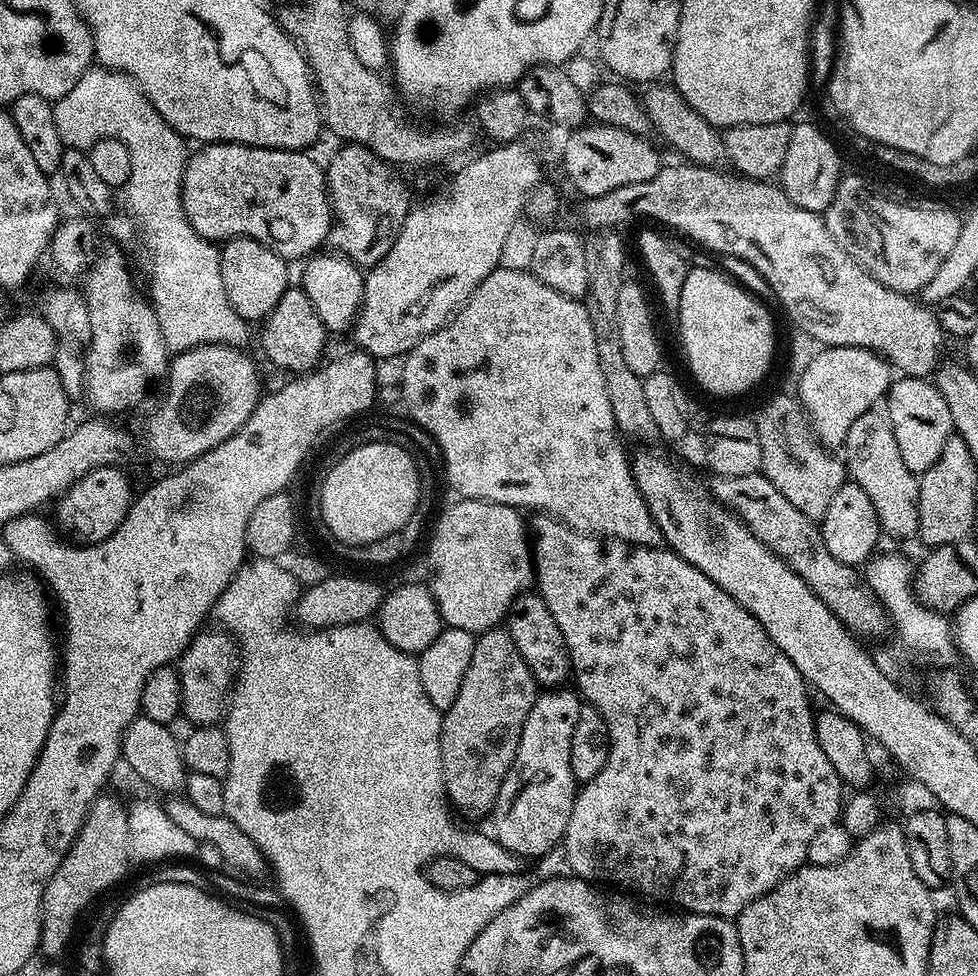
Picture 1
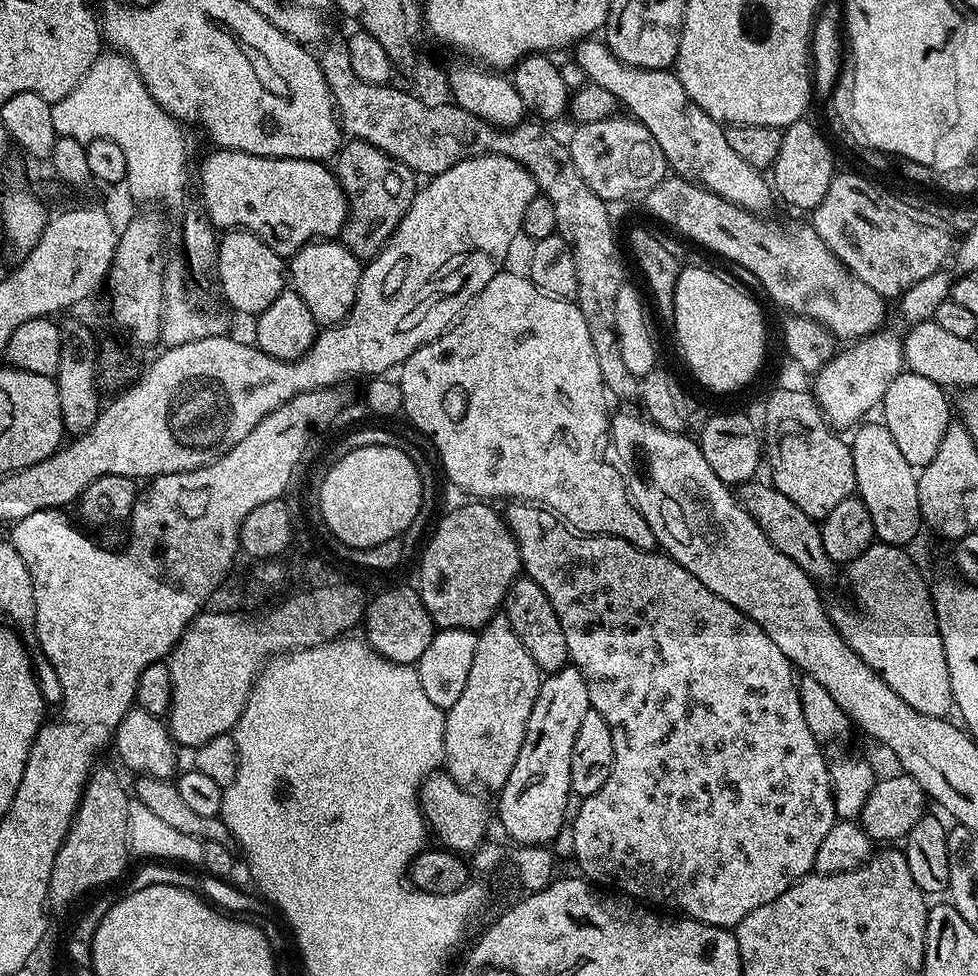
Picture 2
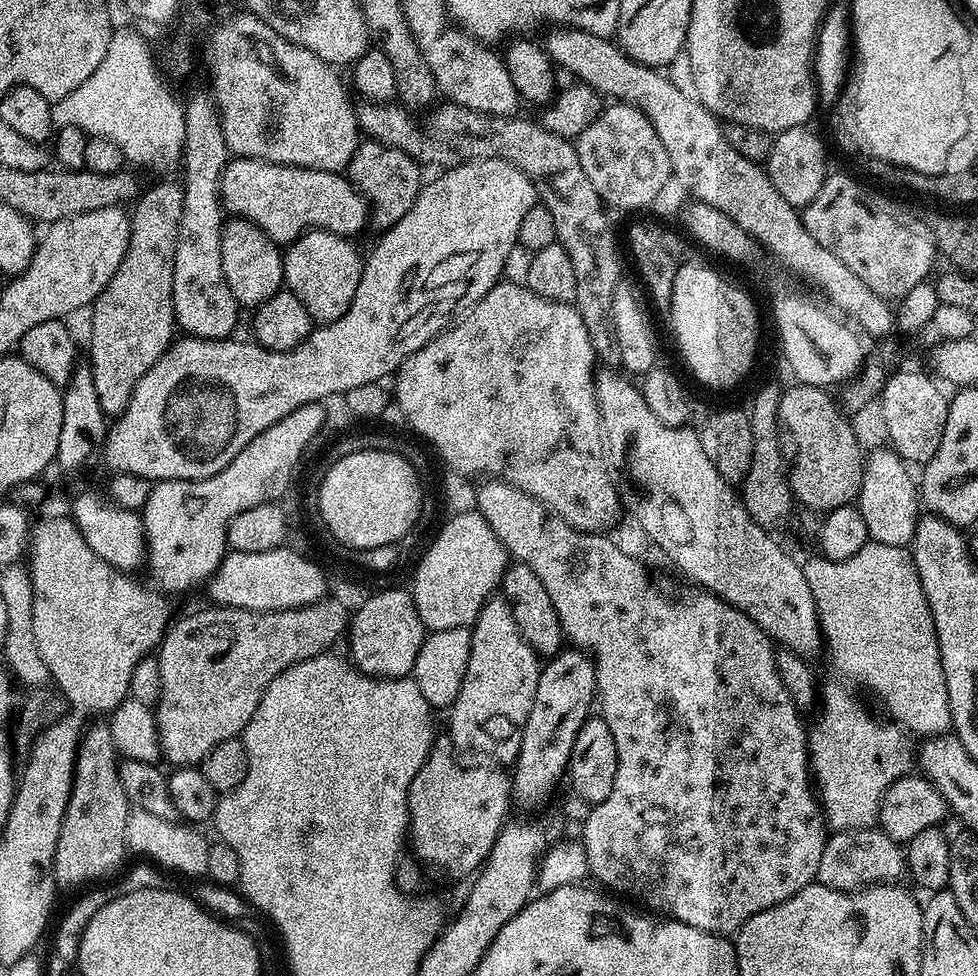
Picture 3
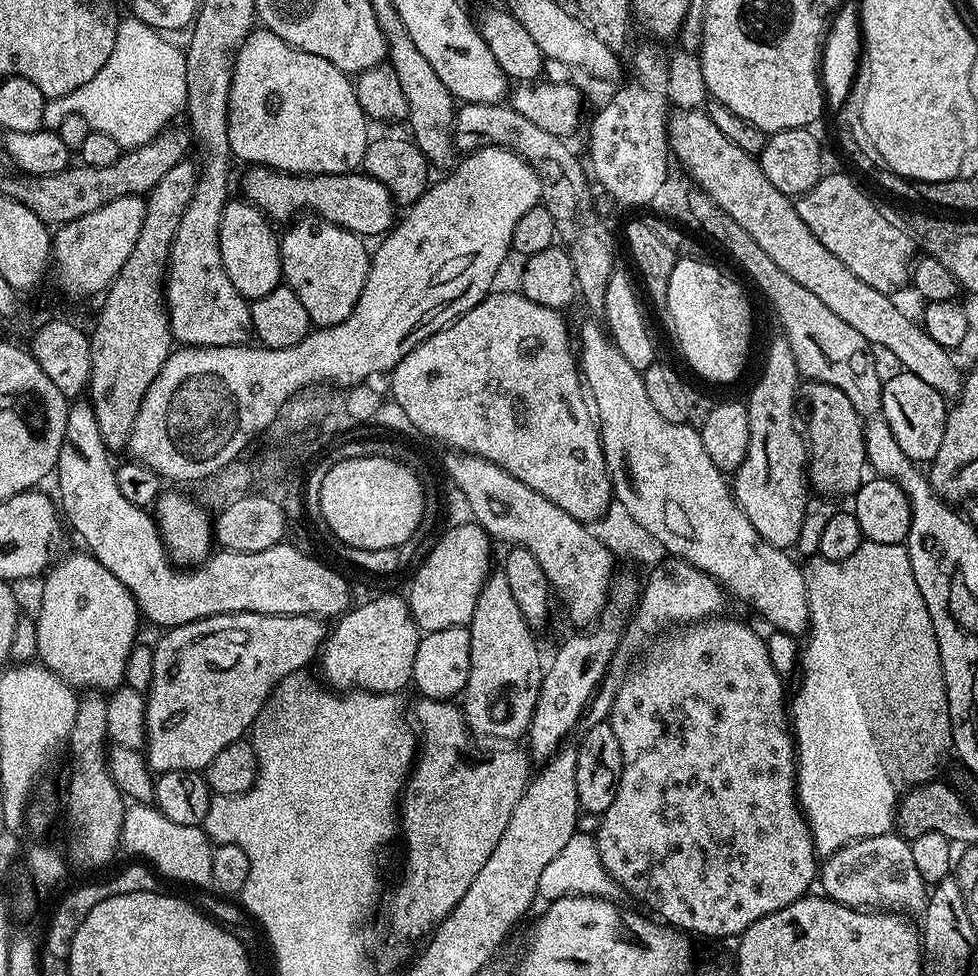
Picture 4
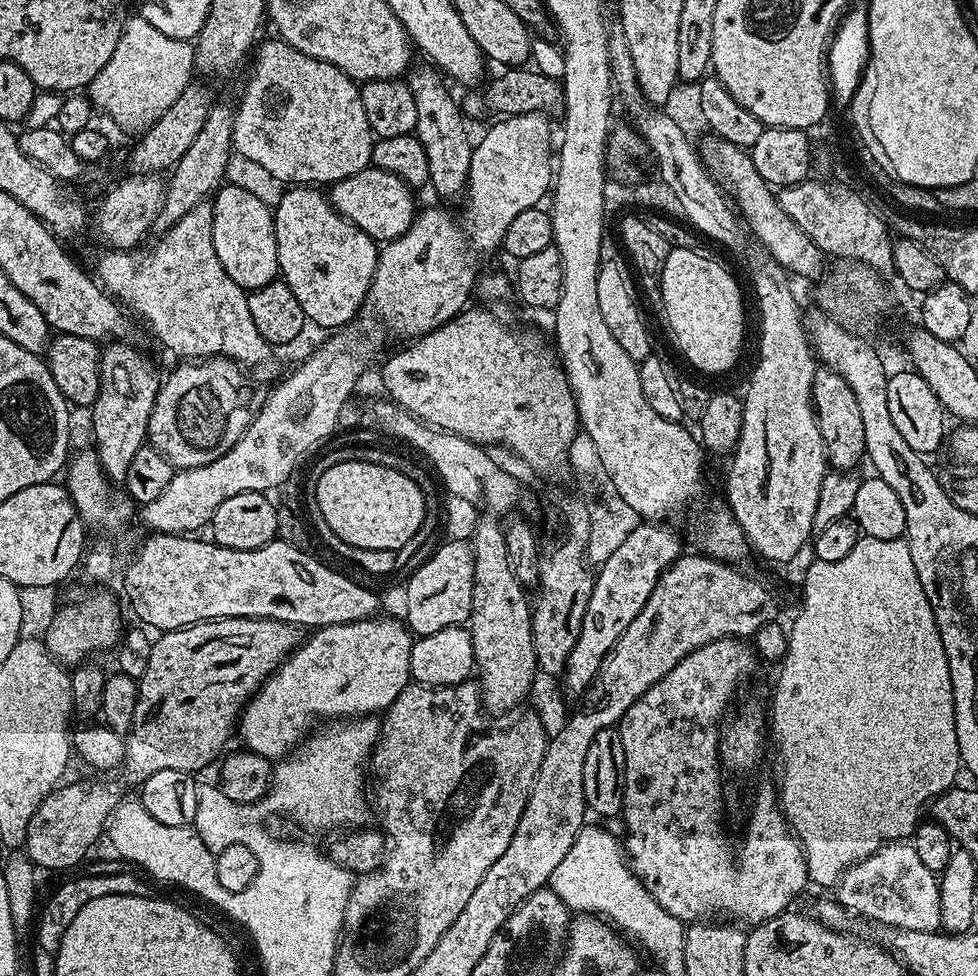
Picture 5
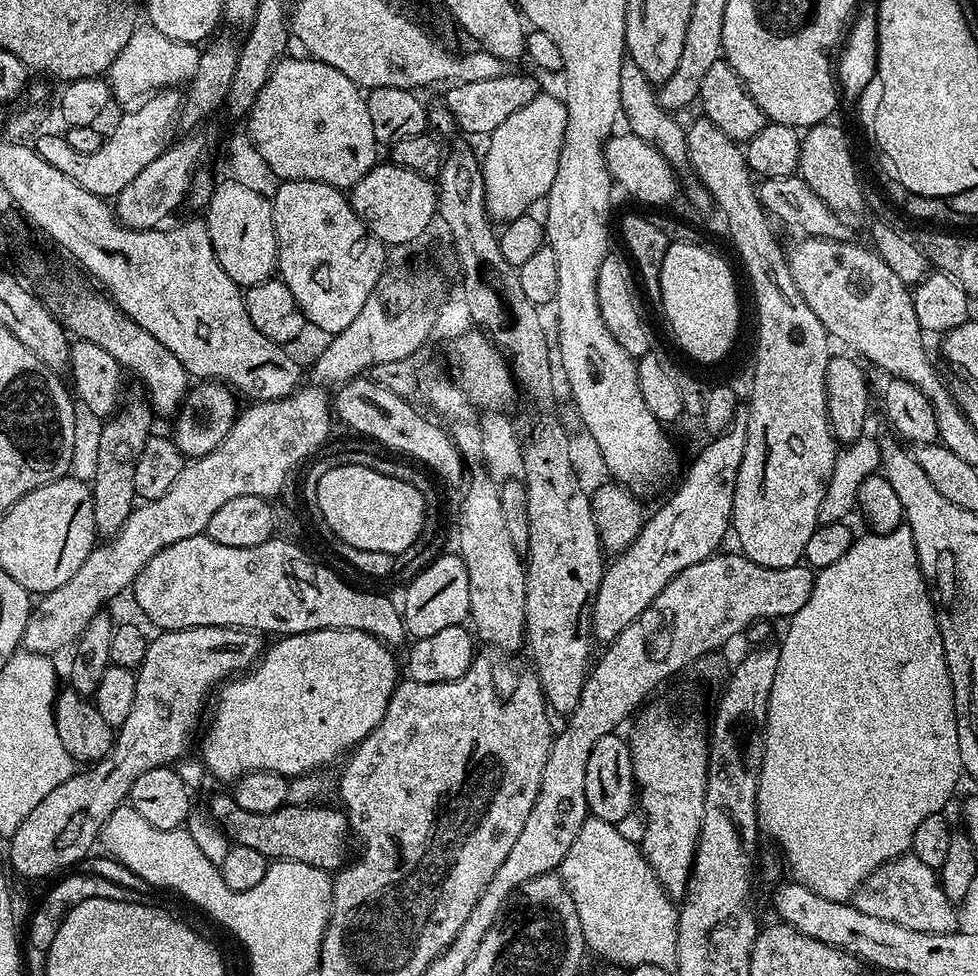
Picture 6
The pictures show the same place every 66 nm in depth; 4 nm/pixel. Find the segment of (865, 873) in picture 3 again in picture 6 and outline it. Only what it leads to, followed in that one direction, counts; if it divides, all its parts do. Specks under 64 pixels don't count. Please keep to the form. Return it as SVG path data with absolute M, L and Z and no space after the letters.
M911 852L884 863L871 872L853 896L855 908L864 914L895 922L919 933L946 933L957 929L957 911L945 896L939 882L939 875Z

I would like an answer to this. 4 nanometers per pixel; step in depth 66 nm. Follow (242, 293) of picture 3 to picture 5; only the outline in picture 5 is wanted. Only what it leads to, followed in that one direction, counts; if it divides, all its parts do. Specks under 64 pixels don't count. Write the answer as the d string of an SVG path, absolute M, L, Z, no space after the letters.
M225 183L215 193L212 204L212 229L214 230L214 254L218 254L218 262L234 278L240 288L251 290L266 286L277 279L278 246L274 234L274 212L264 205L260 196L255 196L248 188L240 184Z

